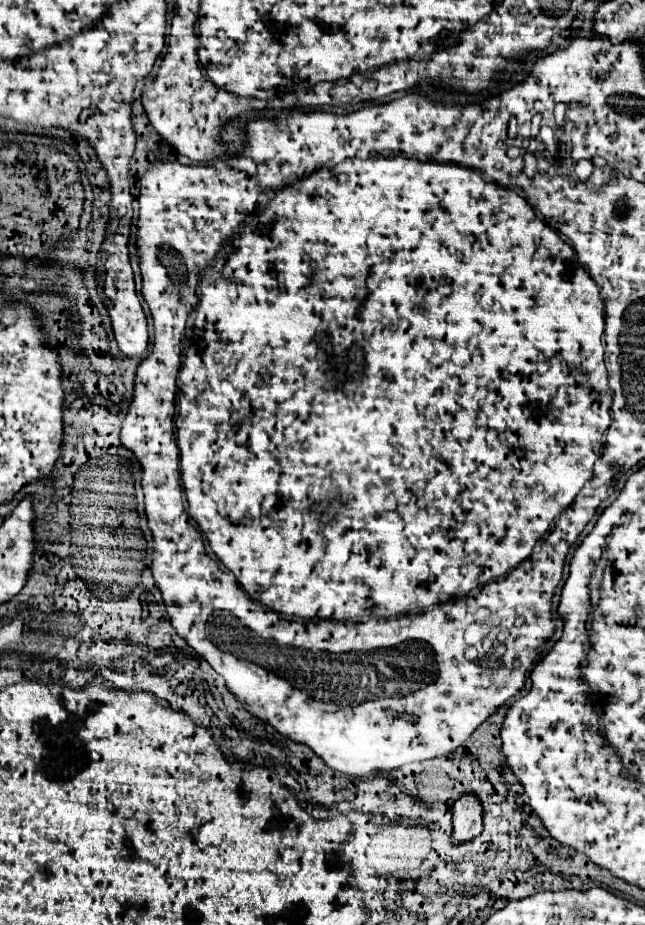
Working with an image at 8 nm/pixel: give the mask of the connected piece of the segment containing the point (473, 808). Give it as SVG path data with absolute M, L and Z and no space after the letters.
M464 794L454 804L454 818L452 818L452 844L460 846L482 832L482 806L474 794Z

